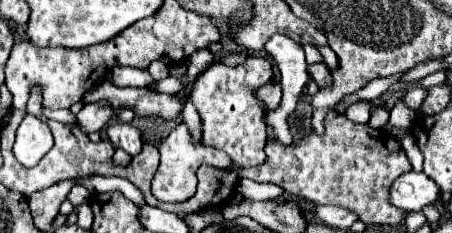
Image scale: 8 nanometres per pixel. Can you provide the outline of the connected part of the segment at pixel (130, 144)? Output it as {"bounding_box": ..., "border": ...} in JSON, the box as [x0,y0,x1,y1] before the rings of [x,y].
{"bounding_box":[107,121,143,157],"border":[[[115,121],[109,125],[107,129],[107,137],[111,139],[111,143],[115,147],[121,147],[125,153],[129,153],[131,157],[135,153],[141,153],[143,149],[143,141],[141,141],[141,131],[135,129],[133,125],[127,125],[127,123],[121,123],[121,121]]]}

